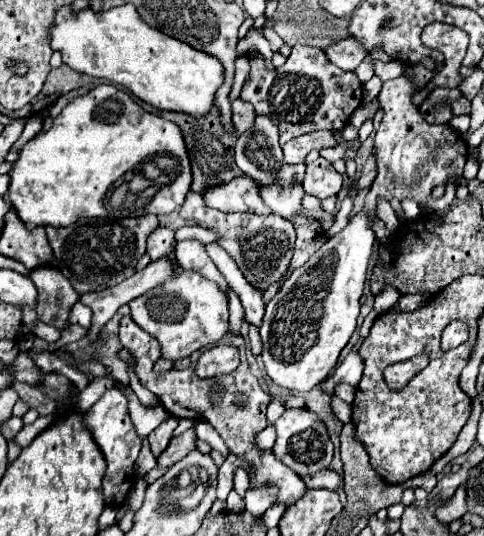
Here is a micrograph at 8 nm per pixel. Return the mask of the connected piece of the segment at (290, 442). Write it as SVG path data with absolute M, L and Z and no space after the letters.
M295 408L295 410L285 410L283 416L273 424L277 432L277 440L273 446L275 458L285 462L287 468L291 468L299 476L307 474L317 474L325 468L329 468L333 460L333 442L329 440L327 426L319 420L319 416L307 408Z

